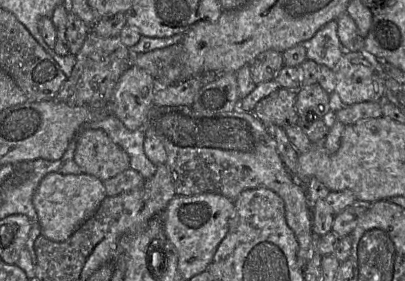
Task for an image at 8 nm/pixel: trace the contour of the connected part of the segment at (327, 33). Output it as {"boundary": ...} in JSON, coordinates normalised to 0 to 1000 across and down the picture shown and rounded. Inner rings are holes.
{"boundary":[[[830,71],[805,82],[768,139],[743,160],[756,174],[758,210],[820,249],[852,181],[835,135]]]}

